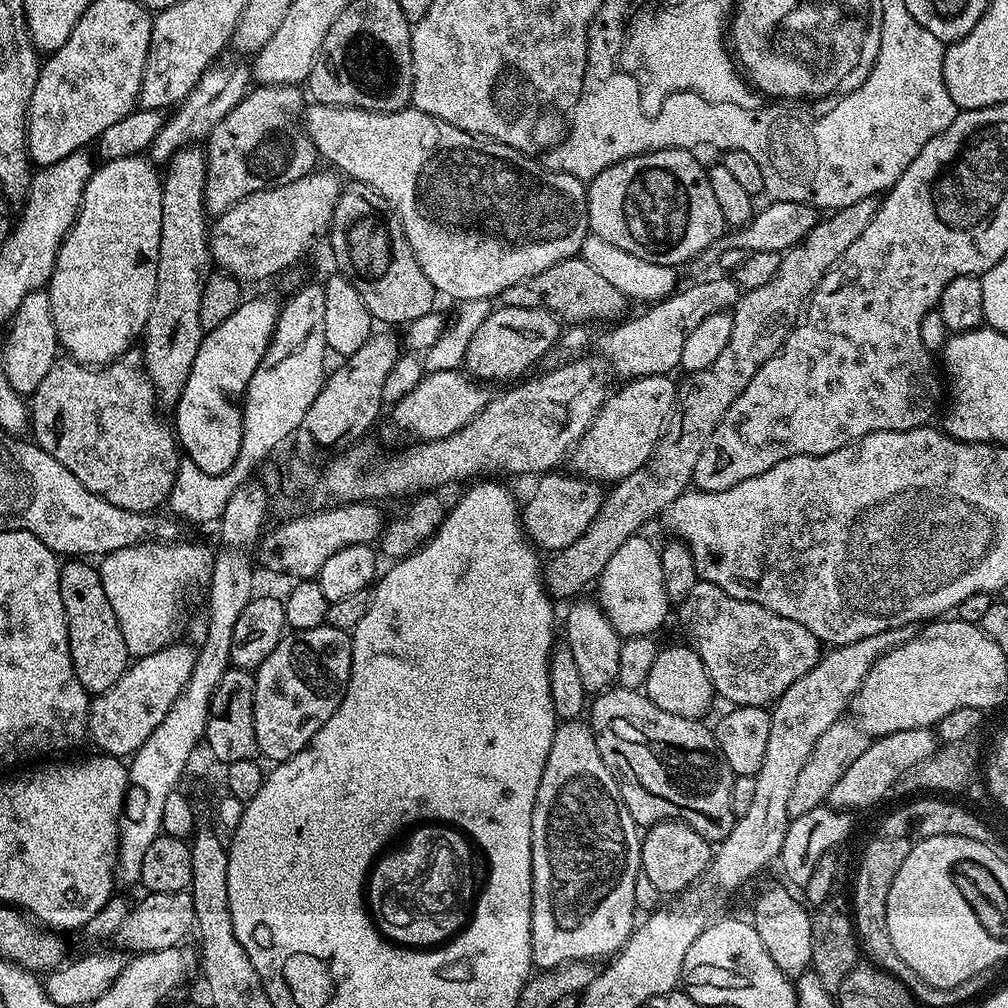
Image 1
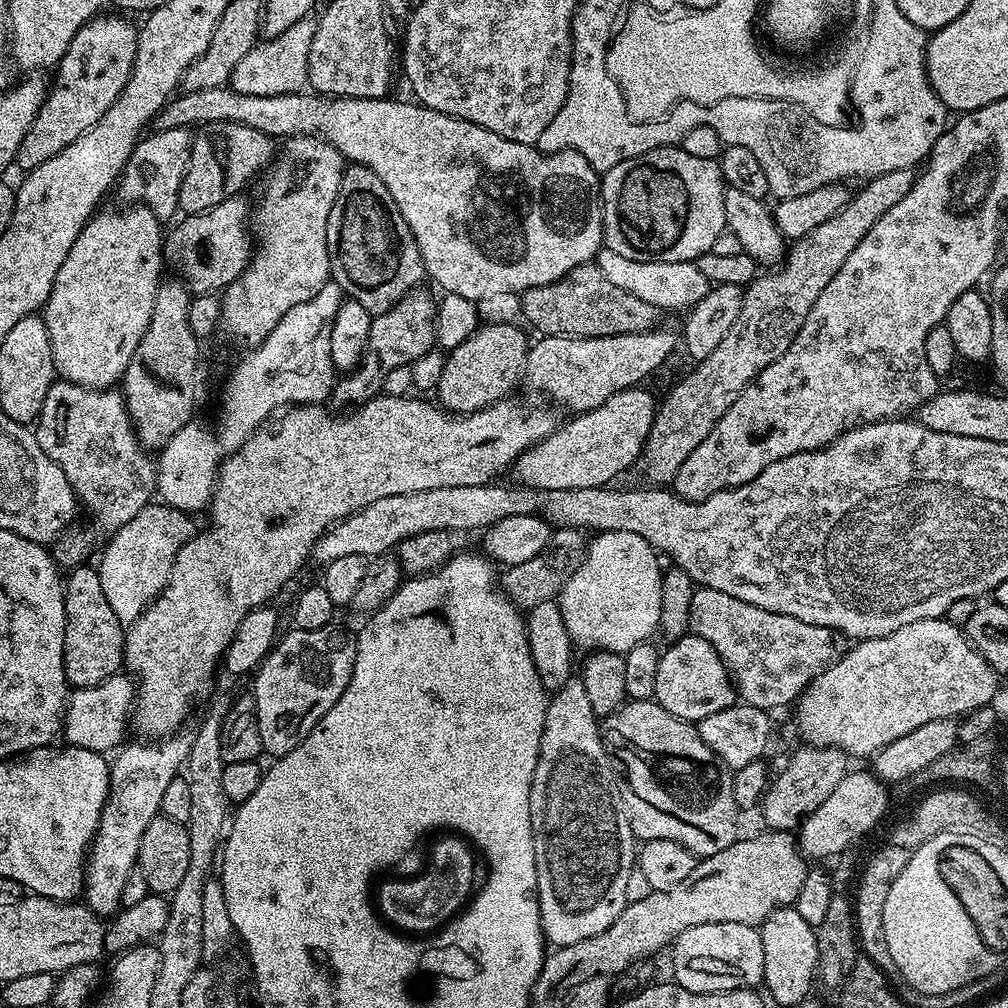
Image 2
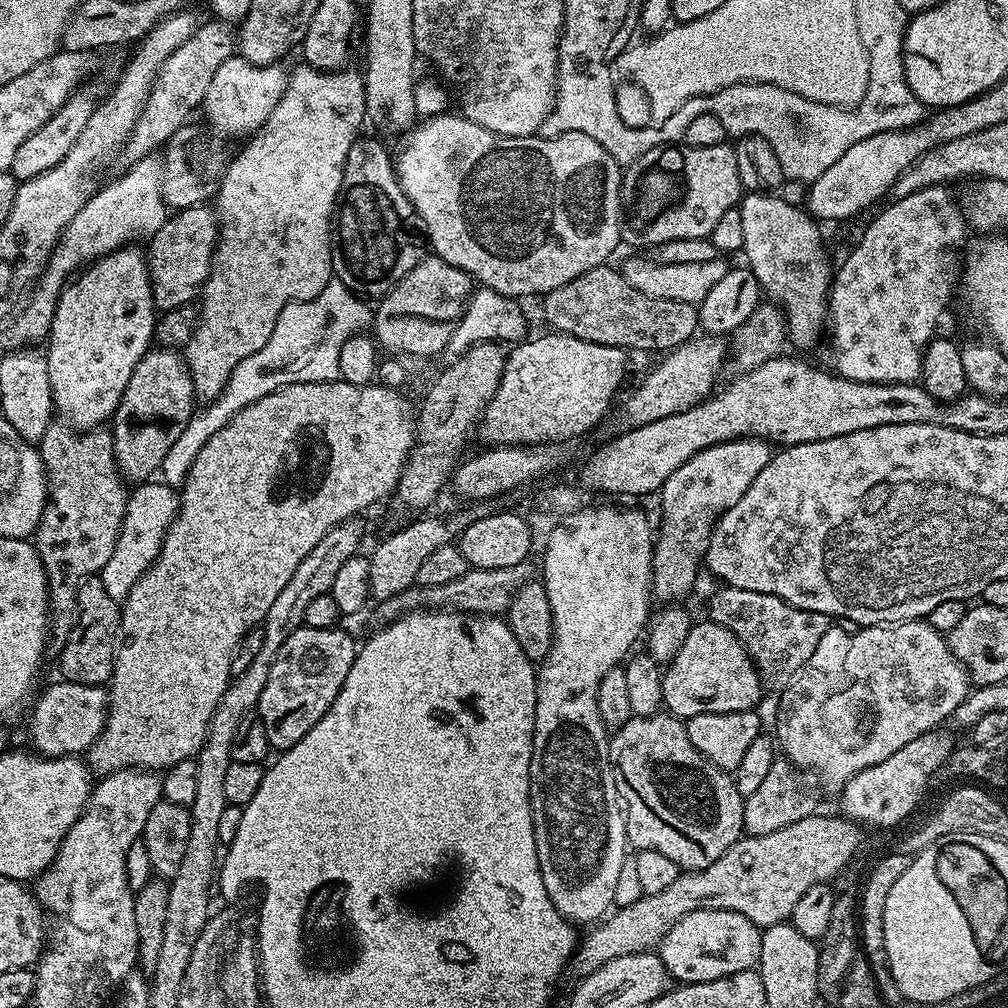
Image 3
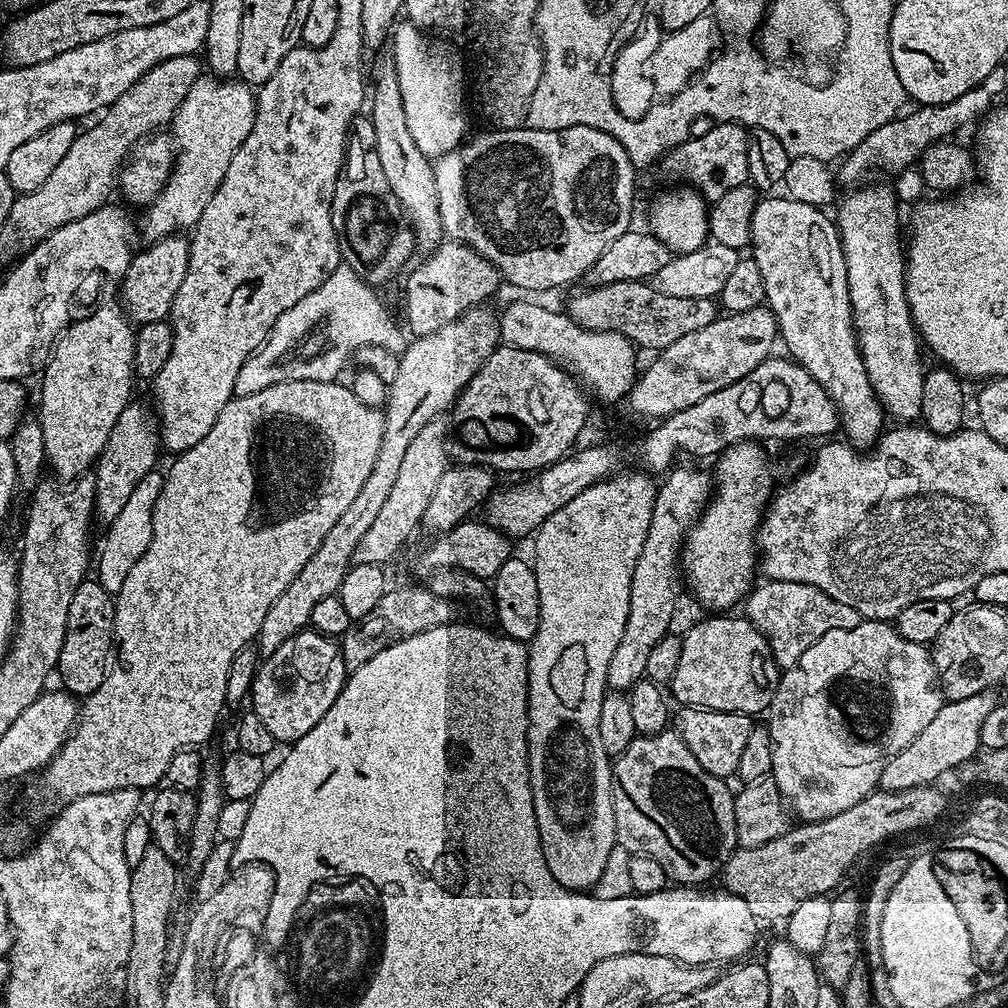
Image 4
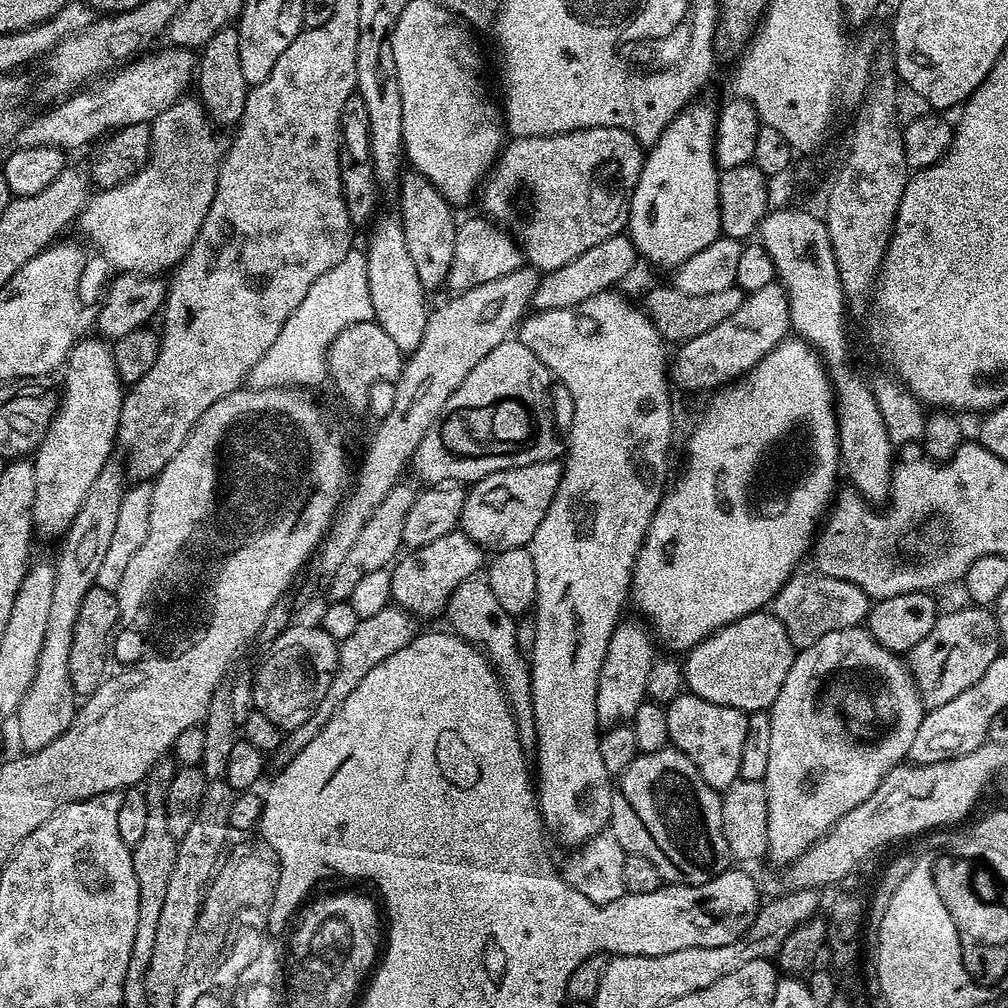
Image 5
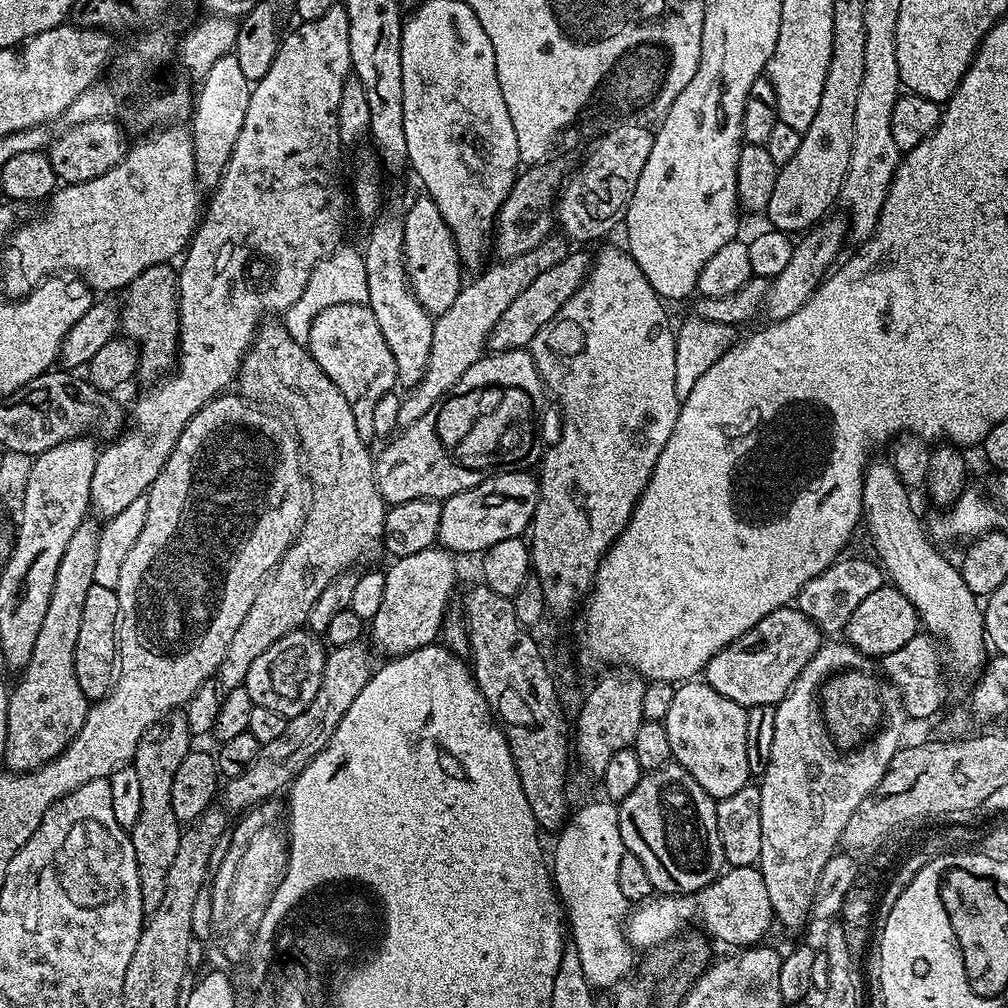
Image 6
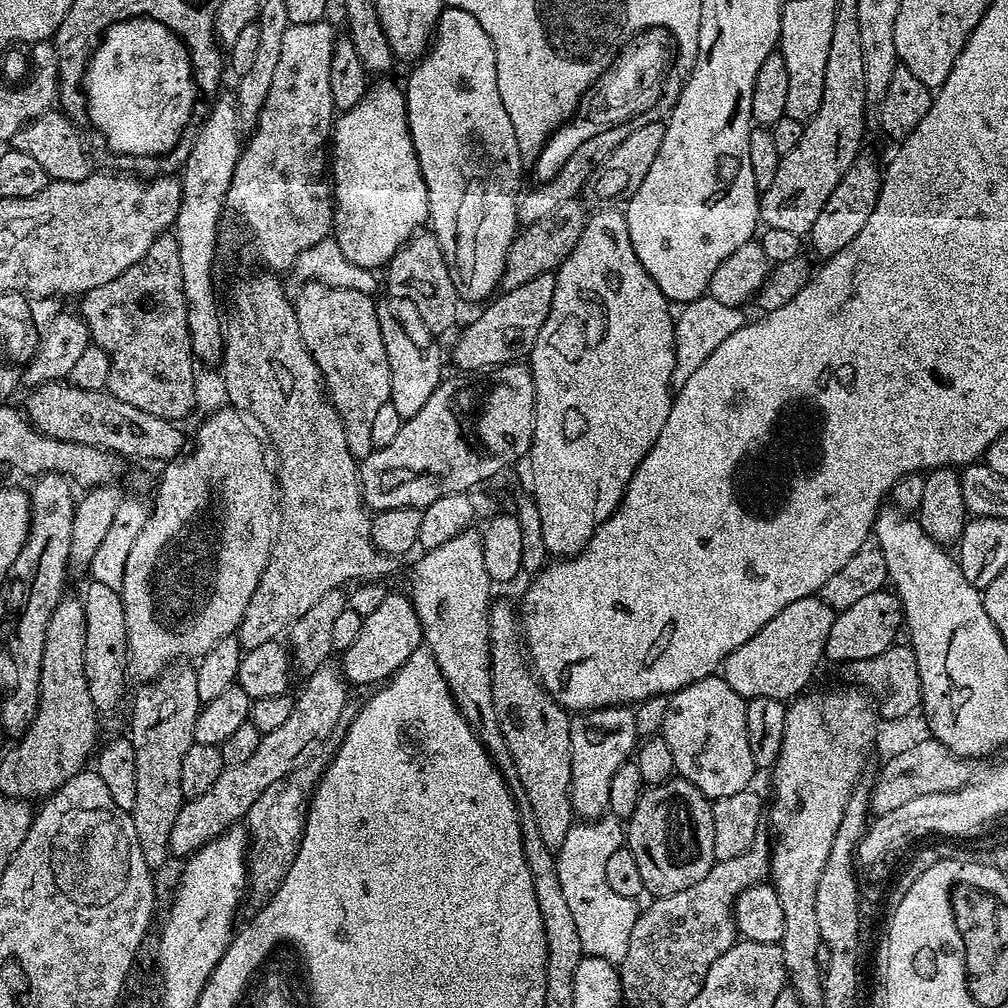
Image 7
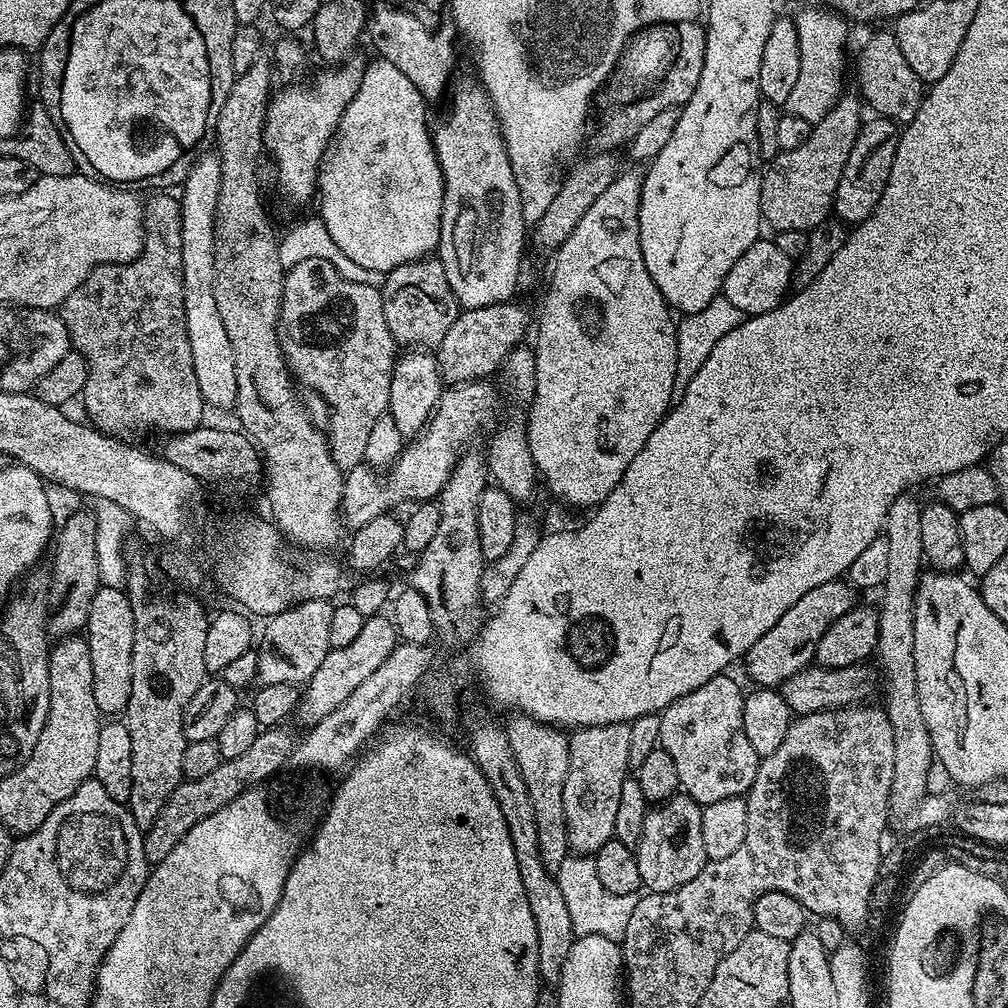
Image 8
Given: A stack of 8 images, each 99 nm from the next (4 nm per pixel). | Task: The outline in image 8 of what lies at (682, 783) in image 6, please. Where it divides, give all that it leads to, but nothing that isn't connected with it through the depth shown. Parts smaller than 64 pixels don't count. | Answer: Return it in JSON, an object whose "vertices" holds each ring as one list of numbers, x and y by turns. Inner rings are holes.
{"vertices":[[683,794,671,796,663,804,649,807,646,822,642,822,642,838,634,845,640,883,648,892,673,892,678,886,686,886,690,878,698,878,698,874,709,861,706,846,702,842,703,813,701,805]]}

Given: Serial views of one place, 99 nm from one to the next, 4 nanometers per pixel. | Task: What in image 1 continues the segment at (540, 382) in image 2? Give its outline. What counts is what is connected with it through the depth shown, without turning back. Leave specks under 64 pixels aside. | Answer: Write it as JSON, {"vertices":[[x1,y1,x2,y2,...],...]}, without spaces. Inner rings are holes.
{"vertices":[[724,274,717,277,717,280,700,280,689,288,681,287,666,299,657,300,645,307,648,309,641,316,617,323,613,327,617,328,606,333,600,340,599,355,610,362,611,371,615,375,617,372,624,376,620,378,625,381,637,380,639,376,667,376,675,373,680,368,682,350,686,346,690,330,694,330,694,326,698,326,702,318,731,309,742,295,735,279]]}

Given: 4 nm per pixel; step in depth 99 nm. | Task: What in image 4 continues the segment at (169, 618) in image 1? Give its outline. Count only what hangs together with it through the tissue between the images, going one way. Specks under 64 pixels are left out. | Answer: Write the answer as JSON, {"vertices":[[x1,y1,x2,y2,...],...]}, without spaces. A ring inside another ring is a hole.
{"vertices":[[154,470,134,486,130,493,130,499,125,502,123,509,114,518,114,522,107,525,104,536,104,545,100,548,100,561,95,561,94,576,99,580,102,587,110,593,118,593,122,590,122,582,126,582,126,574,134,567,134,562,146,554,146,546,150,546,152,537,152,523,154,522,154,506,158,502,158,496,162,494,165,473]]}

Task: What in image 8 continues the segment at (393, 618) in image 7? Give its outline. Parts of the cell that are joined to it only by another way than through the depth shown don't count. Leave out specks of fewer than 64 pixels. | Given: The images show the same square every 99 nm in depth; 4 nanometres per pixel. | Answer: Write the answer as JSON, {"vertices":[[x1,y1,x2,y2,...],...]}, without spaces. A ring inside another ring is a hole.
{"vertices":[[377,614,367,617,358,638,354,642,350,642,350,646,332,648,326,654,326,658,322,658,322,666,318,666,318,670,314,670,308,683,303,685,300,704,294,713,295,719,300,719,304,726,311,726,322,722,322,718,326,718,326,714,334,714,334,710,338,710,338,706,342,706,342,702,346,702,346,698,350,698,351,692,368,675,374,674,374,670,378,670,378,666,382,666,382,662,386,662,386,658,390,658,397,643,396,626,387,615]]}

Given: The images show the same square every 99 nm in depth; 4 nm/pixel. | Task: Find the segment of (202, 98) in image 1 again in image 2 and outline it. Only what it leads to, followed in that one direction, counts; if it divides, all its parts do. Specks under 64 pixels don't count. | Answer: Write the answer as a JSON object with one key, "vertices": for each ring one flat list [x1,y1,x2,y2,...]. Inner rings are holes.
{"vertices":[[175,128,165,132,153,131,151,135,137,140,135,150,130,154,124,171,120,173,118,189,120,188,120,196,124,202,143,202,160,221,168,222,172,215,177,215,180,206,180,187,184,175,188,173,193,133,188,128]]}

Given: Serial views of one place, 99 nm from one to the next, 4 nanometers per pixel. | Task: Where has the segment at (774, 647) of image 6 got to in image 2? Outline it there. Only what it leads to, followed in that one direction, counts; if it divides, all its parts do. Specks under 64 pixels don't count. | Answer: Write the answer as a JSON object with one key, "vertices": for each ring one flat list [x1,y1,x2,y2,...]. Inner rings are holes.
{"vertices":[[685,634,671,641,667,647,660,653,658,675,654,678,656,703,679,720,689,722,710,718,710,714,718,714,718,710,726,710,737,703,736,685,710,642,693,634]]}

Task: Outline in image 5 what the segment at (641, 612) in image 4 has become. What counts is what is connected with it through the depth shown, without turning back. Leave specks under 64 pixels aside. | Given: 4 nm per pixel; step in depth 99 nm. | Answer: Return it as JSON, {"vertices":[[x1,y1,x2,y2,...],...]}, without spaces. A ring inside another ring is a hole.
{"vertices":[[621,619,614,634,610,634,610,646,606,646,606,658,602,662,596,687,596,719,604,726,631,721,638,706,645,703,648,695,650,666,654,659,654,636,639,619,636,620]]}

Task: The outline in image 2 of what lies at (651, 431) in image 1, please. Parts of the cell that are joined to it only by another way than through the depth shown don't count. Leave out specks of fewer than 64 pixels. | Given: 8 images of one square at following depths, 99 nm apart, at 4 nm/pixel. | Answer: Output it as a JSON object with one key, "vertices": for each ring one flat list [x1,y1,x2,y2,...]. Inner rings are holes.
{"vertices":[[637,386,634,388,627,388,621,392,616,392,610,398,606,398,606,402,602,402,602,406,594,406,594,410,589,412,581,412,571,417,572,421,568,425,557,427,555,432,551,432,542,442,538,442,533,448,527,448,521,456,516,459,515,464,512,465,510,472,511,475,516,475,521,485,526,488,535,488,549,492,550,490,586,490,587,488,603,488,611,485,615,476,620,476,624,471,631,469,636,461,640,459,640,452,644,449,646,438,650,434,650,426,656,417,656,409,658,407,658,400,655,400,650,393,647,392,647,387]]}

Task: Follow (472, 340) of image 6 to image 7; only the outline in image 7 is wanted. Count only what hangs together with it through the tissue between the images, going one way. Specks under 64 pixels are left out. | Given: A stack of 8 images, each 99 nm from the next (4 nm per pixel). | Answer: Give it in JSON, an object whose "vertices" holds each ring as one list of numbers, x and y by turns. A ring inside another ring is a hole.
{"vertices":[[571,200,551,214,546,214,539,222,527,225,515,238,508,251,504,273,500,279,500,288,509,292,526,282,534,282,541,274,553,274,557,268,570,258,574,246,578,246,578,238,582,238,584,223,588,221,589,213,584,212,580,202]]}

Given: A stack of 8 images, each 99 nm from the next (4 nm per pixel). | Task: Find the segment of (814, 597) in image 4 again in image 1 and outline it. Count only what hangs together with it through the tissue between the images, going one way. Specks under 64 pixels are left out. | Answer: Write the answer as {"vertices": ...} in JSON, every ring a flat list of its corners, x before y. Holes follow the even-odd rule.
{"vertices":[[698,580,678,606,688,646,703,660,713,691,735,707,767,707,821,660,822,645,806,626]]}

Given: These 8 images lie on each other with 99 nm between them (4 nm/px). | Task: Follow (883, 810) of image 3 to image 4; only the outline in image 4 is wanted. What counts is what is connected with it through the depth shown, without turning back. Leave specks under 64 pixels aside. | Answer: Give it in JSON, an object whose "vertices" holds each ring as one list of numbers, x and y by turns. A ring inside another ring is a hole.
{"vertices":[[989,690,970,694,970,698,948,700,934,714,930,726,906,746,890,762,886,762,886,770,882,770,879,787,886,792,901,792,911,788,921,788,924,784,935,785,939,776,947,774,951,768,959,769,966,761,981,751,980,735,982,722,990,715,990,710,998,703,996,692]]}

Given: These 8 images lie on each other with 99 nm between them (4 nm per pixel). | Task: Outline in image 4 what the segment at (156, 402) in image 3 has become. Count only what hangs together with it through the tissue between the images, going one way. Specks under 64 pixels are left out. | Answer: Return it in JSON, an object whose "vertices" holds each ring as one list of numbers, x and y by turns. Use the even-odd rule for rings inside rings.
{"vertices":[[130,402,118,414,118,422,114,422,114,430,110,430,110,438,102,450,99,460,94,465,96,478,96,510,95,519,107,526,118,518,134,486,142,482,146,474,150,474,157,467,156,459,162,453,160,443,160,425,153,409,144,404]]}

